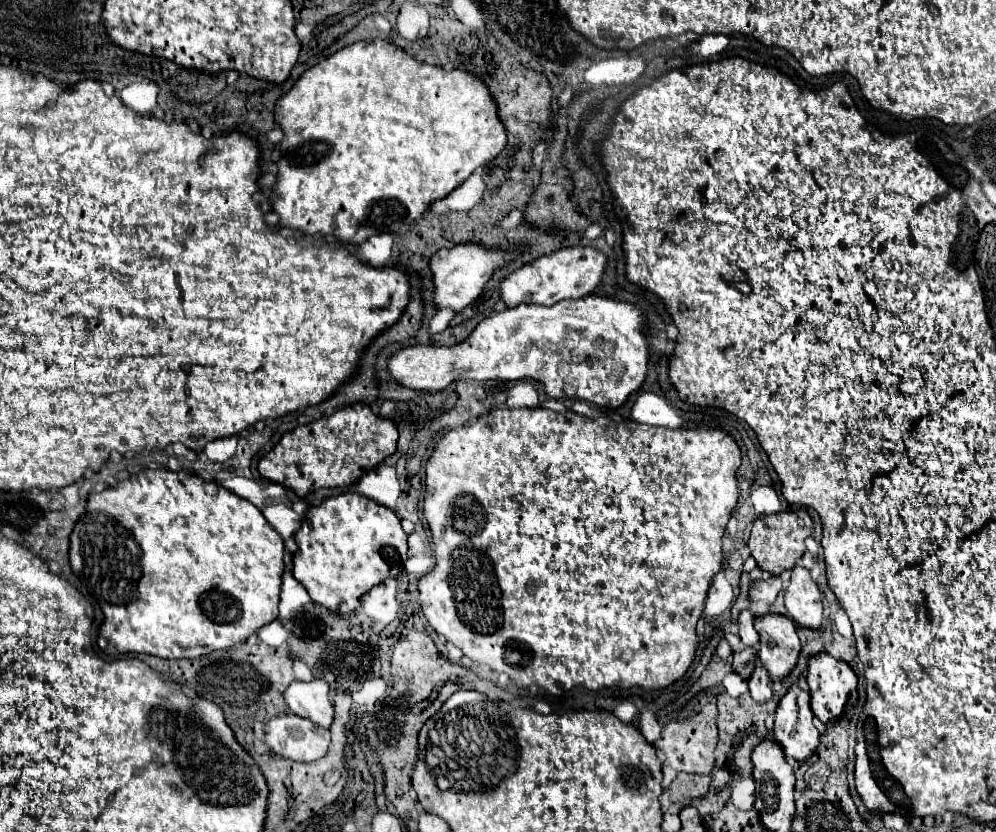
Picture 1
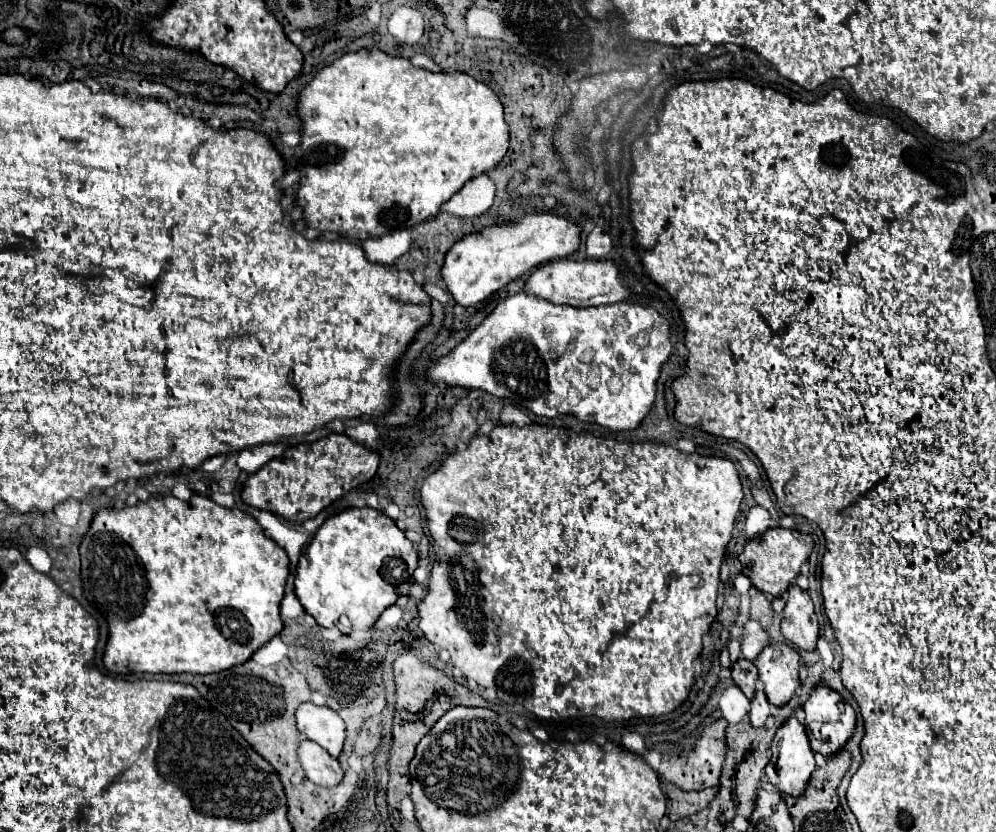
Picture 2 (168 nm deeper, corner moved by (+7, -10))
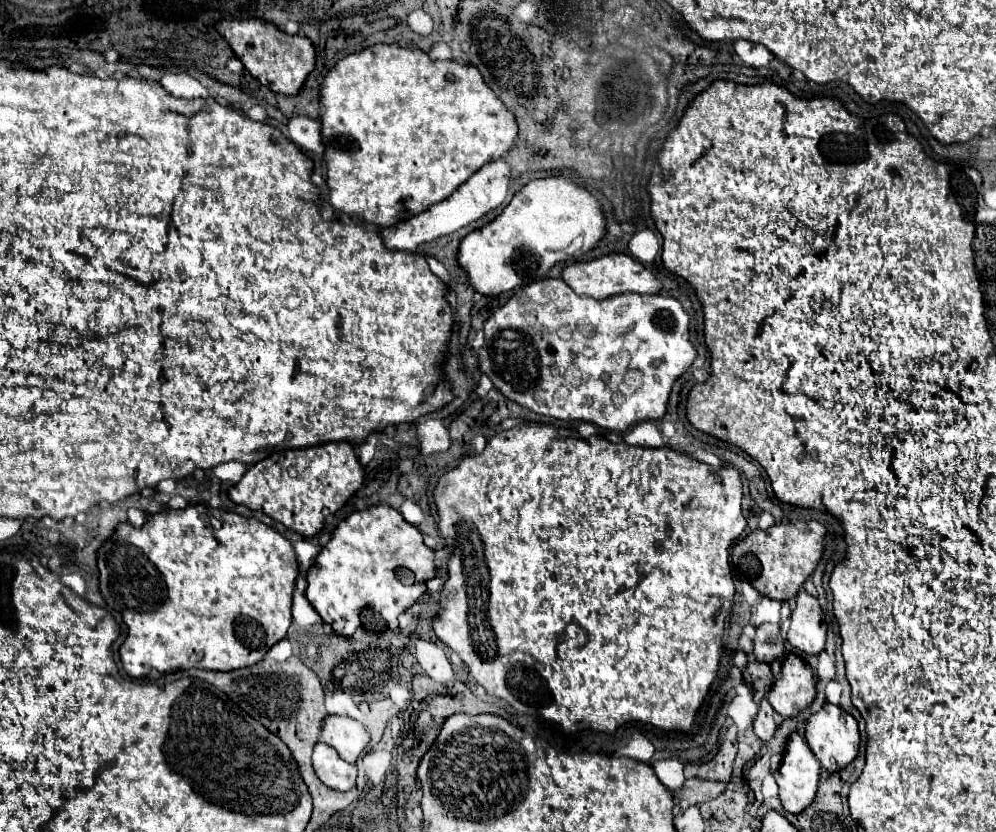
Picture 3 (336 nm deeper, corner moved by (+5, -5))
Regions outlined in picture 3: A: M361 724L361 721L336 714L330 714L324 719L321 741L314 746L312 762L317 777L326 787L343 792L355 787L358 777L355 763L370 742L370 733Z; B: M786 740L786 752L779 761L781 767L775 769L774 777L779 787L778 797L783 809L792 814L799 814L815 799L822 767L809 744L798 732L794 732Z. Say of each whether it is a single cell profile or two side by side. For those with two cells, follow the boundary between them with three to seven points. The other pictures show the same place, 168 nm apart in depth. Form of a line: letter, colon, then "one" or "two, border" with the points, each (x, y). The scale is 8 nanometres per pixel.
A: two, border (321, 741), (329, 744), (346, 762), (354, 764)
B: one

